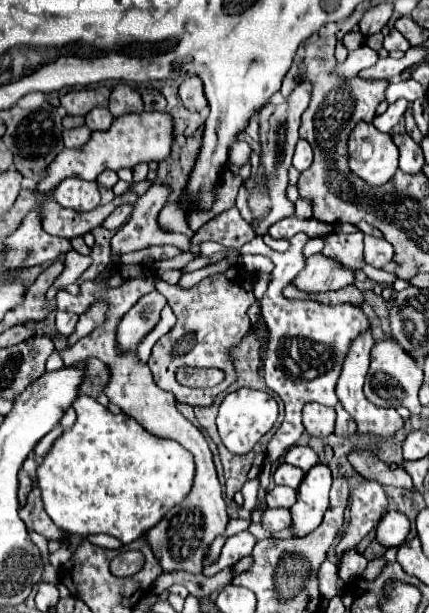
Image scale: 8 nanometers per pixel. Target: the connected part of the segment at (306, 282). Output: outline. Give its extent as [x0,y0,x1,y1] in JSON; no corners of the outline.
[293,253,355,293]

